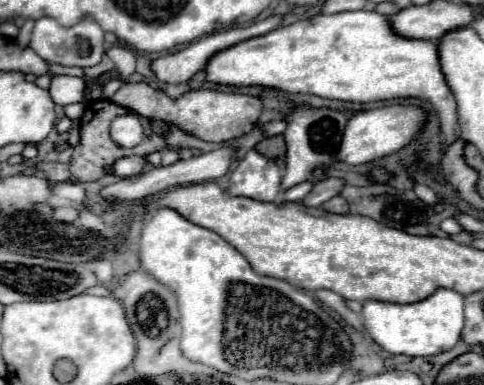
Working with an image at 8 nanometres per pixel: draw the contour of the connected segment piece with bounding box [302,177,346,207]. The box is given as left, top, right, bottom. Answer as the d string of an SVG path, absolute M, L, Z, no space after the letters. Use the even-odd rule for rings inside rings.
M328 177L328 179L322 179L322 181L318 181L314 187L312 187L312 191L304 197L304 205L308 205L308 207L320 207L324 201L328 201L328 199L332 199L334 195L338 195L340 191L342 191L342 187L344 187L344 179L340 179L340 177Z

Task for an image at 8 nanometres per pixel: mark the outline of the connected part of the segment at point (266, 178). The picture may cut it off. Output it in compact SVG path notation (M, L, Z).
M250 149L230 175L230 195L242 195L258 201L276 201L280 195L280 169L278 165Z

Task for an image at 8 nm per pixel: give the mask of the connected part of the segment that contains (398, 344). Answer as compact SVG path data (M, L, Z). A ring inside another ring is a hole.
M436 289L430 297L416 303L388 303L388 301L364 301L362 323L370 337L392 355L410 355L426 357L450 351L462 333L464 327L464 295L452 289Z

